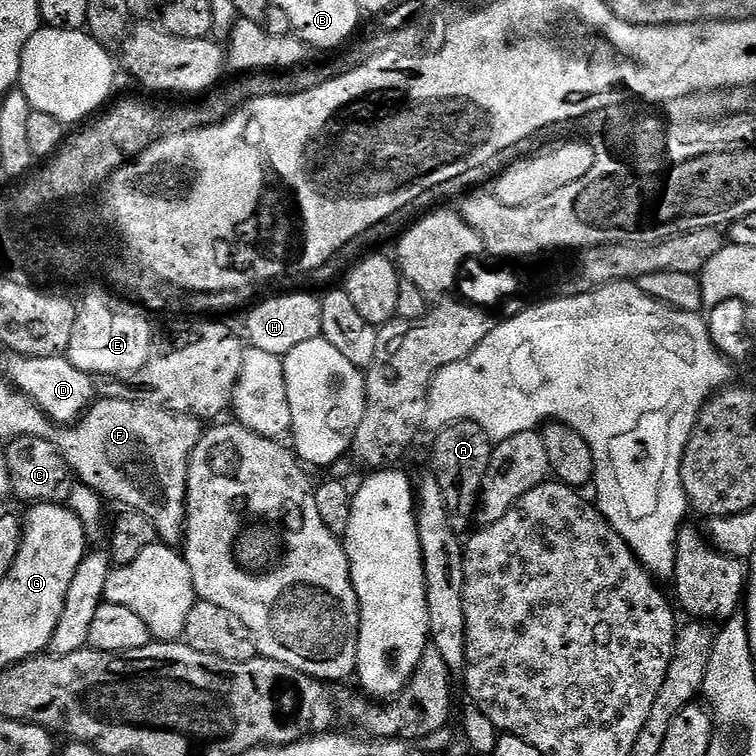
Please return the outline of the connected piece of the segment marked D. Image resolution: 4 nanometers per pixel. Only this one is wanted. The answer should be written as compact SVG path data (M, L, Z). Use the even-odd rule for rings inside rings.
M12 354L7 357L11 383L19 392L25 392L57 426L72 426L92 407L97 399L97 381L89 373L78 370L68 361L67 355L25 356Z

